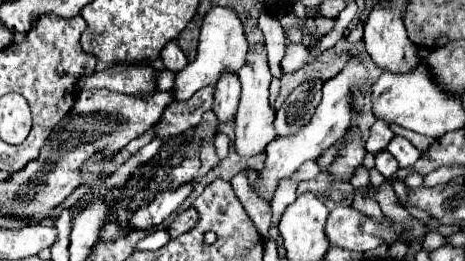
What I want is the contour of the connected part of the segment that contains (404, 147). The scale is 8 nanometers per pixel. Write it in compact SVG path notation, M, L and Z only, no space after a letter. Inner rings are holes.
M396 135L390 145L388 145L388 151L394 155L394 159L398 161L400 167L410 167L412 163L416 163L416 159L420 157L420 151L404 137Z

